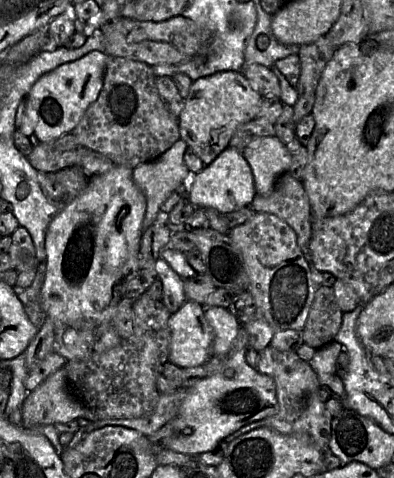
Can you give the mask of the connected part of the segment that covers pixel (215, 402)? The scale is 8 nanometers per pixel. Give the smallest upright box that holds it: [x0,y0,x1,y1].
[166,325,279,456]

